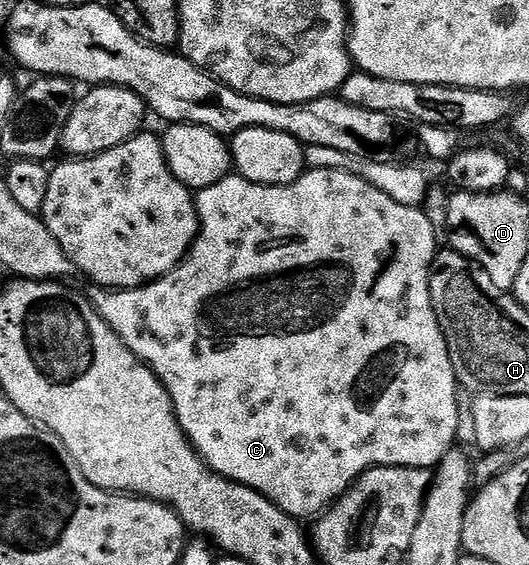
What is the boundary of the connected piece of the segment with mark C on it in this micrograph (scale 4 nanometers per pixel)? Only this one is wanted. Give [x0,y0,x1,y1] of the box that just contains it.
[89,168,460,522]

